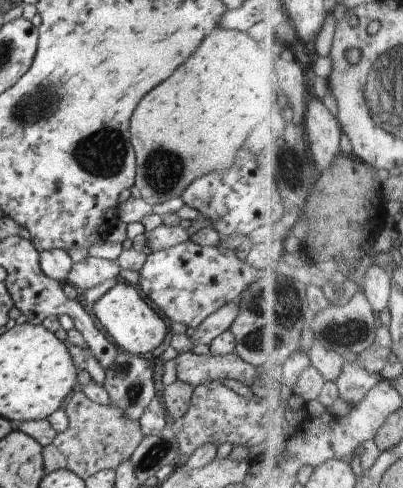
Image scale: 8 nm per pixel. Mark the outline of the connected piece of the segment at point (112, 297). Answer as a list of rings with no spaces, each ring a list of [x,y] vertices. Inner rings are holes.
[[[124,281],[117,282],[110,291],[106,291],[92,305],[92,310],[96,319],[100,321],[100,325],[104,327],[104,331],[114,339],[116,346],[137,356],[152,357],[152,351],[162,345],[164,337],[168,333],[168,327],[164,324],[162,317],[140,297],[133,286],[127,285]]]

